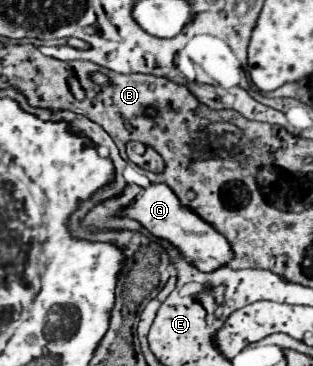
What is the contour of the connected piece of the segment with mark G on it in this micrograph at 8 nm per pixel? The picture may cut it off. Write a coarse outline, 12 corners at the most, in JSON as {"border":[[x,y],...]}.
{"border":[[166,184],[124,214],[202,272],[234,258],[228,240]]}

